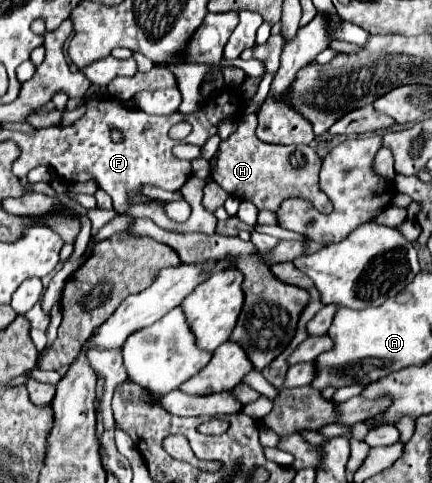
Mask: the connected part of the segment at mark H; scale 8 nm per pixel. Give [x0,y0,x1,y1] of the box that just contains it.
[211,115,333,213]

